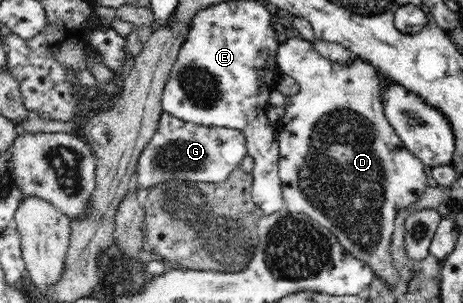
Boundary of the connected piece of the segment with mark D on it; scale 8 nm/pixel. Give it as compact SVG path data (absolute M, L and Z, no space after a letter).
M297 37L287 39L280 45L276 54L276 63L282 74L293 77L299 85L299 92L295 96L286 96L285 112L275 122L280 156L278 171L285 209L291 213L303 213L308 218L319 222L337 237L337 240L348 254L359 258L365 265L371 266L376 277L380 278L385 284L390 284L390 286L397 284L399 282L399 272L398 268L394 266L394 258L392 258L392 251L390 250L395 220L401 210L412 206L425 195L428 186L432 184L432 179L428 173L428 168L422 163L422 160L419 160L419 157L409 152L409 149L402 143L402 140L397 136L394 128L389 124L384 115L382 97L380 95L381 90L379 89L381 88L379 70L369 65L369 63L363 62L363 59L356 58L356 56L352 56L351 60L346 63L330 61L322 55L317 44Z

